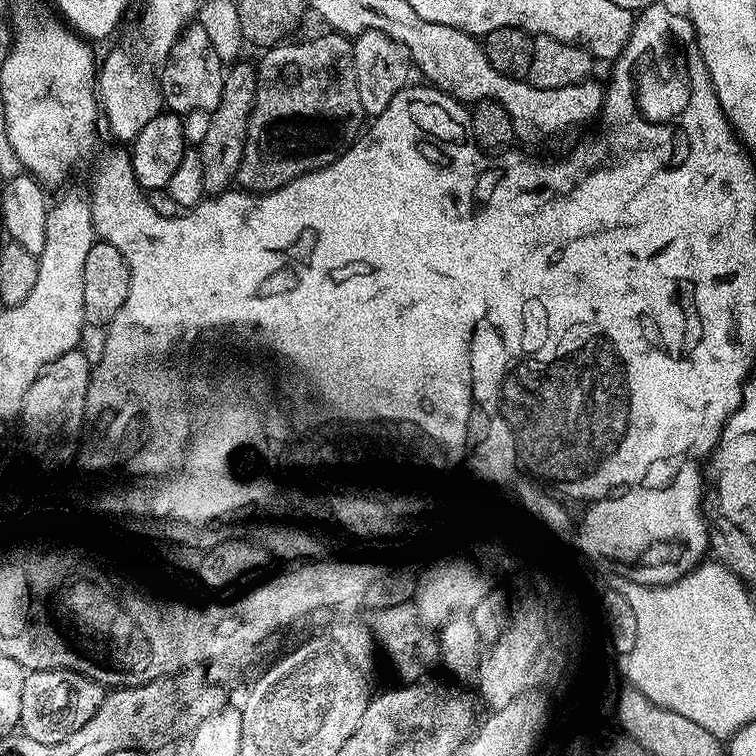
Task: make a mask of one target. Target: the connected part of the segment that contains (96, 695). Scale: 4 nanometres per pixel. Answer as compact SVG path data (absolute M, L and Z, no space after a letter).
M68 668L29 671L24 694L23 735L38 742L63 744L75 732L82 730L86 722L90 722L90 718L94 718L105 699L105 685L83 676L81 672L72 672Z

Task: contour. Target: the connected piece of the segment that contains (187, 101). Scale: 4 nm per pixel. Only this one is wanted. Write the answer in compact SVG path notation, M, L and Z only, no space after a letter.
M199 26L185 29L172 46L168 61L159 73L165 105L177 114L185 114L184 112L211 114L218 106L218 98L222 98L225 71L225 65L219 60L206 30Z

